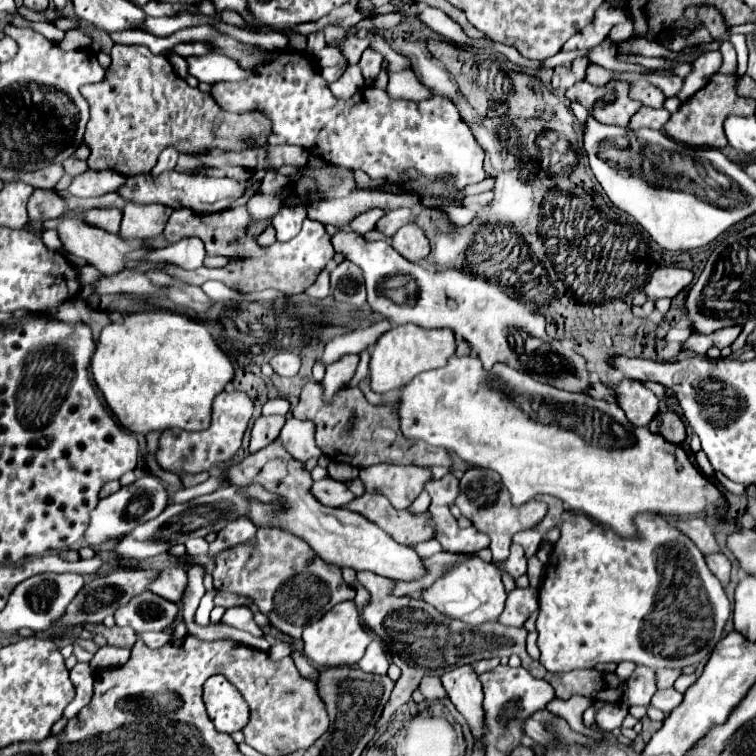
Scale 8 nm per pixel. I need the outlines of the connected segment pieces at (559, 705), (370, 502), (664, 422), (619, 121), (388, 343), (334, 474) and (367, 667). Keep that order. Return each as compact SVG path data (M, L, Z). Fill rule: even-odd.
M572 697L572 699L568 699L568 701L560 701L560 699L558 699L558 701L550 701L550 703L546 705L546 709L548 709L552 715L562 717L562 719L570 725L572 731L590 735L590 737L595 740L601 741L605 738L605 735L601 731L584 727L584 723L582 723L582 713L584 713L584 709L588 709L590 705L592 705L592 701L586 699L586 697Z
M364 493L356 497L346 509L358 511L362 517L384 529L394 541L402 545L416 545L434 539L434 525L430 525L430 513L412 515L408 509L394 509L382 495Z
M662 409L654 417L654 421L650 423L650 429L654 433L660 433L662 437L666 437L666 441L670 441L674 445L680 445L684 441L684 437L686 437L682 419L674 411L668 411L668 409Z
M580 81L566 91L566 97L584 105L596 121L618 127L626 127L628 119L642 107L642 103L628 97L628 83L618 81L604 87L594 87L588 81Z
M416 325L394 327L376 341L370 353L370 389L374 393L388 393L392 389L402 389L414 379L414 375L446 365L446 361L454 355L454 351L456 339L450 329L422 329Z
M330 461L326 469L328 469L328 473L330 473L332 479L338 479L338 481L342 481L342 483L352 481L352 479L358 477L358 469L356 469L356 467L350 467L350 465L346 465L346 463Z
M372 641L364 653L364 657L358 661L358 667L364 671L364 673L378 673L378 675L384 675L388 671L388 657L382 649L382 645L378 641Z

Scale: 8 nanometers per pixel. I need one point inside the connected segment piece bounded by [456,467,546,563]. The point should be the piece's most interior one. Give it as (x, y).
(483, 499)

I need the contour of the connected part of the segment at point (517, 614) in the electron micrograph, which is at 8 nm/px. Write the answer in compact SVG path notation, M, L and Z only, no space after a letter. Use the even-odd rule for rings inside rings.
M512 589L506 597L506 607L498 617L498 623L510 627L522 627L524 621L538 609L538 597L534 589Z

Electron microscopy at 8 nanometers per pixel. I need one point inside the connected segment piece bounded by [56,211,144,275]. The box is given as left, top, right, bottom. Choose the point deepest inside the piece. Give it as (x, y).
(105, 251)

